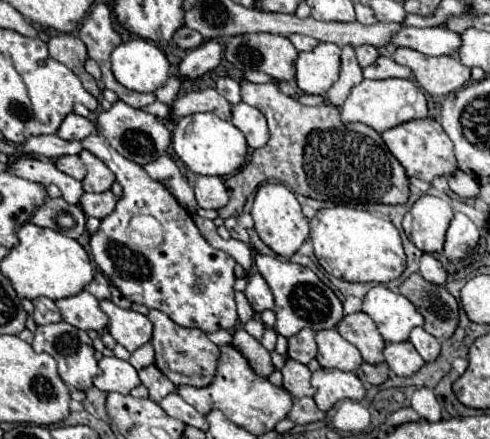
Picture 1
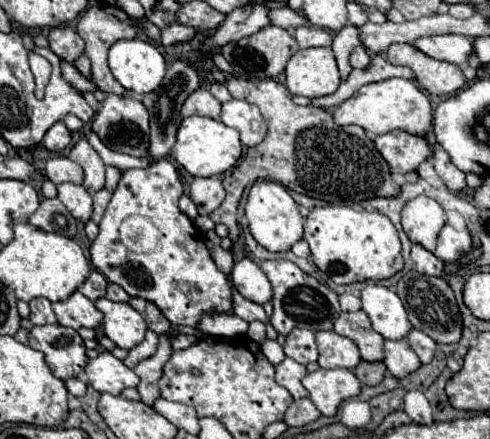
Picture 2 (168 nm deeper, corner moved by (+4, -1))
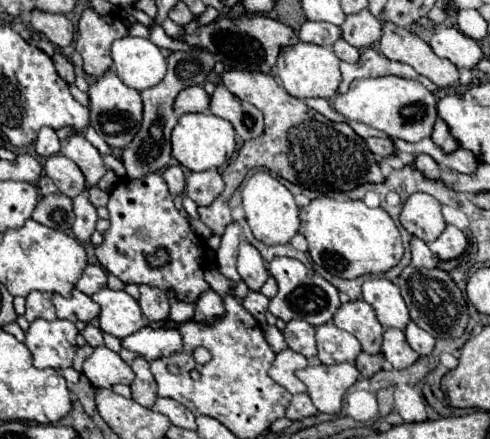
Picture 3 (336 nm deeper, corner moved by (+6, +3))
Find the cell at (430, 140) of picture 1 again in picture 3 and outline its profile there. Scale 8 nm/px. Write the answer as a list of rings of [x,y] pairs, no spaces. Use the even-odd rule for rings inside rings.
[[[368,138],[366,144],[376,158],[386,158],[386,156],[392,156],[396,152],[394,142],[390,138]]]

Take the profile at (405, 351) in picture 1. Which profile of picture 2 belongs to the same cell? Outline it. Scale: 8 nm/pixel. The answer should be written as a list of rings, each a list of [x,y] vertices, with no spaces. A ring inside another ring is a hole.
[[[384,340],[384,364],[396,378],[404,378],[422,366],[420,358],[406,340]]]

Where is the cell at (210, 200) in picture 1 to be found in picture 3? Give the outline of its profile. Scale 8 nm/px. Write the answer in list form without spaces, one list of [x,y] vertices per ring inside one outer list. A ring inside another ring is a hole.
[[[204,170],[204,172],[192,172],[186,178],[186,196],[190,196],[198,206],[210,206],[220,192],[224,190],[222,176],[218,170]]]

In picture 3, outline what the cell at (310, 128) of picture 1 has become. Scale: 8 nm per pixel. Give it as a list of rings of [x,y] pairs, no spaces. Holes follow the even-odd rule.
[[[228,70],[222,74],[224,86],[238,96],[240,100],[246,100],[254,104],[264,114],[264,134],[256,140],[244,142],[244,146],[238,152],[238,158],[230,162],[222,170],[224,178],[224,192],[206,208],[198,208],[200,220],[212,228],[214,234],[222,234],[226,226],[232,222],[230,216],[230,196],[236,192],[236,188],[242,184],[244,176],[252,168],[268,168],[270,172],[278,174],[280,178],[298,184],[306,190],[316,192],[346,192],[354,190],[362,184],[370,182],[384,182],[386,178],[380,172],[380,166],[366,146],[364,138],[360,138],[346,122],[332,122],[320,112],[308,108],[304,100],[290,96],[270,74],[262,72],[248,72],[248,70]]]

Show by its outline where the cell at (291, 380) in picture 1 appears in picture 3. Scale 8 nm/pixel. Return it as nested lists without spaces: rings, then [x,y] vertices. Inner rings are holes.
[[[286,348],[276,354],[276,360],[270,368],[270,378],[280,386],[284,386],[290,394],[300,394],[300,392],[306,392],[306,386],[296,378],[296,370],[306,366],[308,362],[302,354]]]

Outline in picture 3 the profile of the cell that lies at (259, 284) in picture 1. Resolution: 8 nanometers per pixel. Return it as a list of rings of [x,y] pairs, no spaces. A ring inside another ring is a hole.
[[[242,242],[240,244],[240,254],[238,254],[238,274],[240,278],[248,284],[250,290],[260,290],[262,284],[268,280],[268,270],[266,270],[266,262],[260,256],[260,252],[248,244]]]

